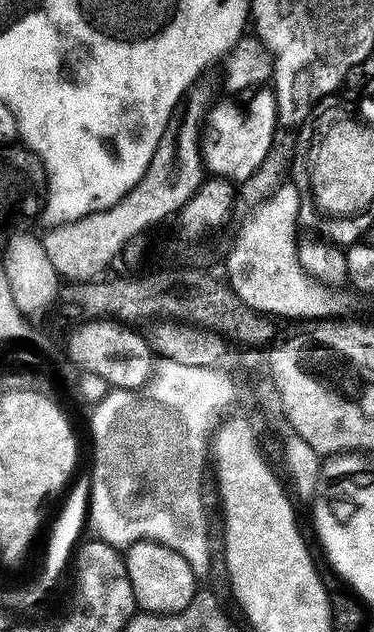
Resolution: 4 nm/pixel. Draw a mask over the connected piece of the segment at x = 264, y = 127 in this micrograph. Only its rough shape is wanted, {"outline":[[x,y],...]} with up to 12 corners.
{"outline":[[277,99],[218,102],[201,141],[210,176],[242,185],[268,161]]}

